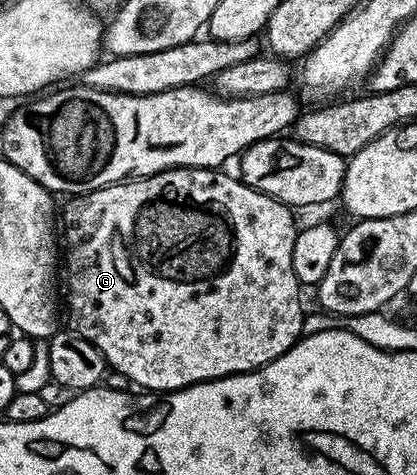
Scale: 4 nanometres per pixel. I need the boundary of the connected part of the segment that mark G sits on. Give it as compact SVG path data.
M173 167L169 171L160 171L158 175L146 175L144 177L133 177L128 181L112 183L110 187L104 187L98 191L91 191L87 195L79 195L68 200L65 207L65 243L63 239L63 271L69 274L69 319L72 330L77 332L79 337L91 341L99 353L103 353L106 364L113 367L125 379L130 379L134 383L132 386L137 389L144 389L149 393L164 393L166 391L182 391L185 387L190 387L196 383L206 383L209 379L222 379L228 375L241 375L245 371L255 371L257 368L275 361L287 349L291 349L293 344L303 335L303 310L301 311L301 291L303 284L297 280L295 269L291 265L291 253L295 253L295 237L299 230L299 223L293 220L294 212L286 203L280 203L278 199L273 199L269 195L259 193L253 187L247 186L240 178L232 179L229 175L224 175L224 170L212 167Z

